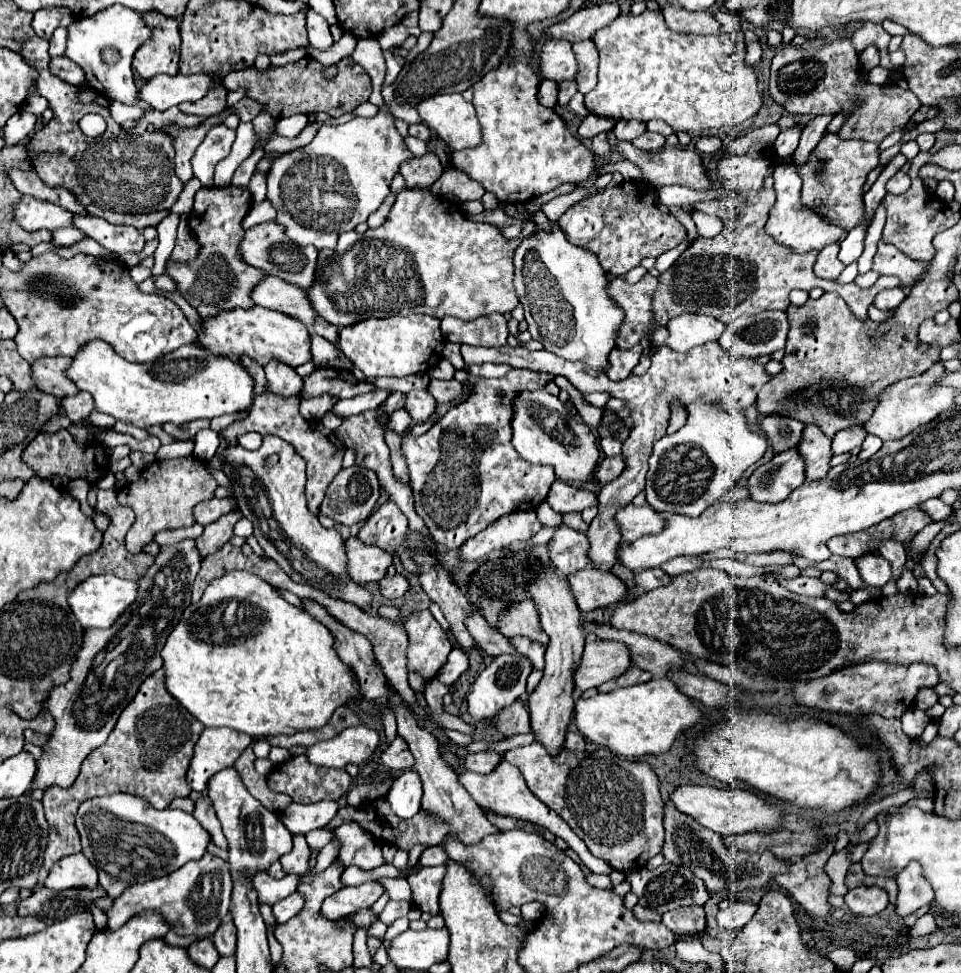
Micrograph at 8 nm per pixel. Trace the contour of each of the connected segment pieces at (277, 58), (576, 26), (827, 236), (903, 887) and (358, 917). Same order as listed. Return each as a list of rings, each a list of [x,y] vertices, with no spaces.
[[[298,47],[298,49],[290,49],[290,51],[284,51],[284,53],[280,53],[280,55],[270,55],[270,61],[272,61],[272,65],[286,65],[286,63],[294,63],[294,61],[298,61],[298,59],[302,59],[302,57],[306,57],[308,55],[308,51],[304,49],[304,47]]]
[[[602,3],[594,7],[584,7],[576,11],[572,17],[568,17],[566,21],[560,21],[552,25],[550,29],[546,29],[546,33],[554,41],[566,39],[566,41],[576,43],[582,39],[590,39],[598,29],[608,27],[618,15],[620,15],[618,3]]]
[[[792,163],[786,165],[778,165],[774,169],[774,191],[776,191],[776,203],[770,211],[768,223],[766,223],[766,233],[772,235],[778,243],[792,247],[794,251],[810,251],[810,249],[824,249],[830,243],[836,243],[846,229],[826,221],[822,215],[818,215],[818,211],[814,209],[806,209],[802,205],[800,199],[800,187],[802,187],[802,179],[798,175],[798,167]]]
[[[910,861],[898,875],[898,903],[896,913],[900,917],[914,913],[916,909],[930,905],[934,901],[934,889],[926,883],[922,875],[922,865],[918,861]]]
[[[362,909],[362,911],[358,911],[356,915],[352,915],[350,919],[352,919],[352,923],[356,925],[356,929],[360,929],[360,927],[362,927],[362,929],[366,929],[366,931],[368,931],[368,929],[372,927],[372,923],[374,923],[378,917],[376,917],[370,909]]]

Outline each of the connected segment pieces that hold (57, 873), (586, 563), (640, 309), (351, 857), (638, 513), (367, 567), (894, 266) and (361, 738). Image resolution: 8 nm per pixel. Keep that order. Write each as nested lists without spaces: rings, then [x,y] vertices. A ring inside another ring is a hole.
[[[82,853],[62,857],[56,867],[50,869],[44,885],[50,889],[72,889],[72,887],[96,887],[98,873]]]
[[[560,525],[548,547],[550,547],[552,563],[558,569],[562,569],[566,575],[574,575],[584,567],[594,567],[594,561],[588,555],[590,541],[580,531]]]
[[[646,273],[636,285],[628,285],[622,277],[614,277],[608,283],[608,295],[624,311],[624,321],[620,325],[620,335],[616,339],[619,349],[630,349],[640,342],[654,325],[652,297],[658,279]]]
[[[356,822],[344,823],[334,829],[334,841],[338,841],[338,857],[344,867],[356,865],[362,869],[374,869],[384,863],[382,845],[366,829]]]
[[[630,503],[618,511],[616,521],[622,527],[622,539],[626,543],[634,543],[644,535],[654,535],[666,527],[666,517],[650,505],[636,507]]]
[[[350,537],[346,541],[346,553],[348,553],[350,577],[362,585],[386,577],[386,571],[394,561],[394,555],[390,555],[380,547],[366,545],[358,537]]]
[[[880,241],[878,251],[874,255],[872,269],[880,275],[898,277],[902,281],[902,287],[908,289],[908,287],[916,285],[916,281],[920,281],[924,277],[924,273],[928,273],[930,265],[932,263],[910,259],[902,251],[898,251],[892,245],[886,245],[884,241]]]
[[[364,725],[350,727],[348,731],[342,731],[342,735],[336,735],[330,741],[322,741],[316,743],[314,747],[308,747],[306,757],[322,767],[342,769],[350,763],[362,767],[374,757],[378,745],[380,745],[378,731]]]

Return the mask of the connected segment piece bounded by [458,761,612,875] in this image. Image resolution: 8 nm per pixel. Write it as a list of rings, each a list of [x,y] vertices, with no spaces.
[[[502,761],[502,763],[500,763],[492,773],[488,773],[488,775],[470,773],[470,771],[460,769],[460,771],[458,771],[458,781],[466,787],[466,791],[470,793],[470,797],[472,797],[474,801],[480,801],[482,811],[486,811],[486,813],[496,813],[496,815],[504,815],[504,817],[514,817],[514,819],[522,819],[522,821],[532,821],[532,823],[536,823],[536,825],[540,825],[540,827],[546,827],[546,829],[552,831],[556,837],[562,837],[562,839],[568,843],[568,847],[574,849],[574,851],[580,855],[582,863],[584,863],[592,873],[604,873],[604,875],[610,875],[610,873],[612,873],[612,867],[610,867],[606,861],[594,857],[594,855],[588,851],[586,843],[556,815],[556,811],[548,809],[540,799],[536,799],[536,795],[528,789],[526,781],[522,779],[518,767],[510,765],[508,761]]]

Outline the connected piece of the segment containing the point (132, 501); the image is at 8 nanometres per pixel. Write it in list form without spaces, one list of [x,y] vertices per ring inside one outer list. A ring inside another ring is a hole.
[[[178,457],[154,461],[148,465],[136,483],[128,483],[118,491],[120,505],[134,509],[136,521],[126,535],[126,549],[130,553],[140,553],[148,543],[154,541],[154,535],[164,529],[188,527],[194,523],[192,509],[196,503],[210,499],[218,483],[208,473],[198,457]],[[190,481],[190,483],[188,483]]]

